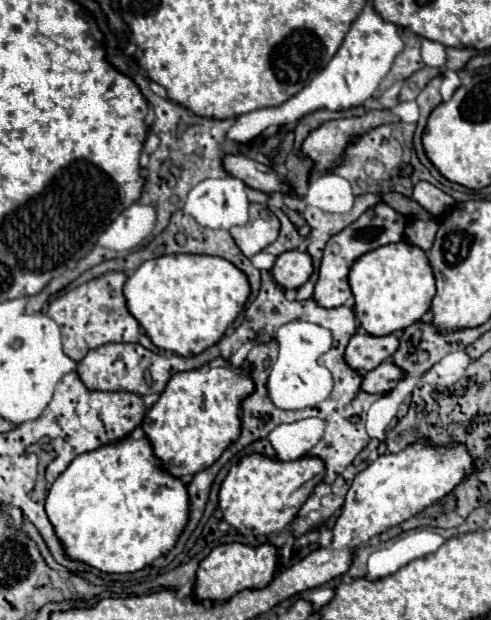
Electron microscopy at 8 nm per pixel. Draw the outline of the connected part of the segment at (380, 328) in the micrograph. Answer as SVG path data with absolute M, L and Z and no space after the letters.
M405 240L363 254L351 268L349 284L355 296L357 320L371 336L403 332L423 318L435 296L435 276L425 252Z

